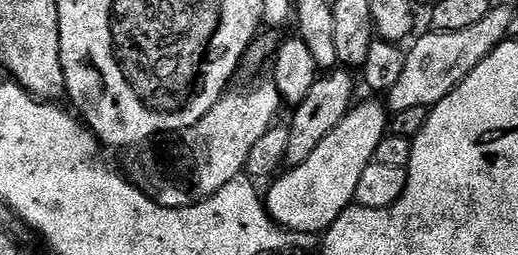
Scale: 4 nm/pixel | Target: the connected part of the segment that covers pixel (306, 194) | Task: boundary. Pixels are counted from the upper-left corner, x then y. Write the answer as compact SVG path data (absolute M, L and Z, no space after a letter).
M375 101L354 104L351 111L342 118L341 124L337 125L333 133L325 137L320 145L317 145L316 152L307 161L286 170L269 185L272 186L265 193L265 202L272 219L290 231L309 232L314 235L326 232L341 212L354 202L361 174L365 173L365 169L374 160L377 146L387 134L388 129L389 113L384 104L382 106Z

